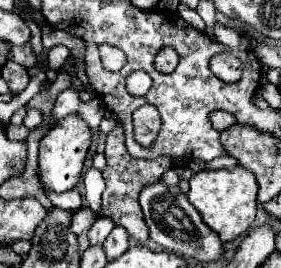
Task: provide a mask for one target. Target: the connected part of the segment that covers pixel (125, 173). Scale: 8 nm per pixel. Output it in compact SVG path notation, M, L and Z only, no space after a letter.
M119 124L107 136L107 142L105 142L105 158L107 158L107 166L103 168L103 178L105 178L107 188L103 192L101 216L103 218L111 218L117 226L123 226L127 230L127 234L133 240L137 240L139 244L147 244L149 230L147 230L147 224L143 220L143 212L141 212L141 206L139 206L139 194L141 194L143 186L151 184L151 182L157 182L161 178L161 174L171 168L171 160L169 158L139 160L139 158L129 156L127 150L125 150L123 128Z

